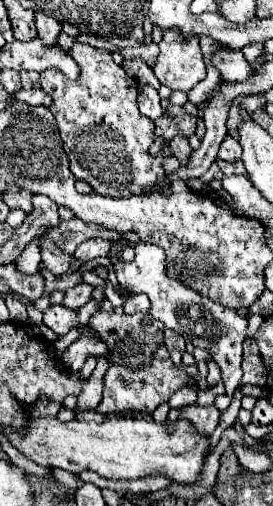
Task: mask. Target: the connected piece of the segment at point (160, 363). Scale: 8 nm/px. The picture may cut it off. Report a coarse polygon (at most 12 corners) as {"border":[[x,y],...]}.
{"border":[[165,346],[143,370],[111,366],[97,412],[145,412],[195,384]]}

